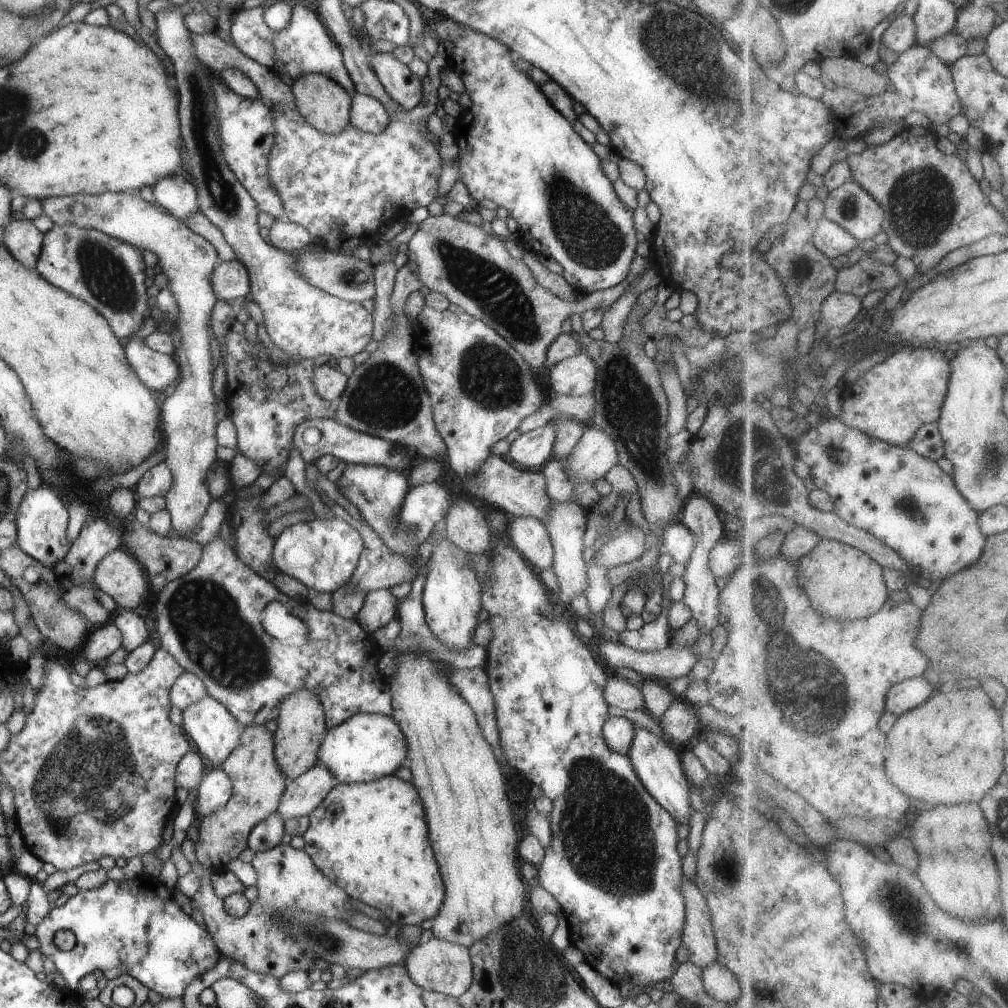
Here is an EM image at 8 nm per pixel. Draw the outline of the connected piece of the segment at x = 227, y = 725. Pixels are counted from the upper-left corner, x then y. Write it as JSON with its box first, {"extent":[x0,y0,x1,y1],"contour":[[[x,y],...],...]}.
{"extent":[181,695,245,768],"contour":[[[209,695],[188,706],[183,713],[184,722],[182,722],[181,728],[190,736],[194,750],[209,767],[220,768],[226,761],[226,758],[240,744],[240,736],[244,733],[245,727],[236,721],[236,718],[224,707],[224,704],[221,704]]]}

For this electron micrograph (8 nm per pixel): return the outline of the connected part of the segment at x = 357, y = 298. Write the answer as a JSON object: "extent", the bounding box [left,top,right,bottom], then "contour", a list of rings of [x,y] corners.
{"extent":[296,248,376,303],"contour":[[[319,248],[301,250],[297,253],[296,260],[298,260],[296,268],[300,270],[300,274],[312,286],[320,288],[327,294],[356,303],[373,299],[376,295],[374,266],[369,261],[359,260],[353,256],[344,256],[344,254],[324,252]]]}

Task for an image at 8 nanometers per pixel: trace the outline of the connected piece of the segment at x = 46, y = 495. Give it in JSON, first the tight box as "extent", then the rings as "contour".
{"extent":[16,484,69,569],"contour":[[[40,484],[35,490],[24,494],[16,510],[17,548],[28,554],[40,564],[54,569],[64,561],[68,554],[68,536],[66,528],[69,524],[69,513],[61,495],[54,489]]]}

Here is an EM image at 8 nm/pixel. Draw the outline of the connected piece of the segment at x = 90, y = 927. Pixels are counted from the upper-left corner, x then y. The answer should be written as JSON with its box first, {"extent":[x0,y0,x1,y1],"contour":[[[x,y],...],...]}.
{"extent":[36,874,220,998],"contour":[[[144,874],[137,877],[135,880],[122,880],[116,881],[108,879],[108,881],[100,886],[96,891],[93,890],[79,890],[76,896],[68,897],[68,902],[60,908],[56,907],[48,912],[48,916],[36,926],[36,937],[40,942],[40,952],[46,958],[50,958],[56,966],[57,972],[64,978],[66,986],[72,991],[80,990],[80,981],[85,976],[93,974],[96,970],[100,970],[108,981],[119,978],[120,976],[130,976],[135,980],[138,980],[143,986],[146,986],[152,992],[164,996],[164,998],[180,998],[184,995],[184,990],[188,986],[188,982],[192,982],[194,978],[198,978],[202,972],[208,972],[216,966],[216,962],[220,960],[220,952],[212,940],[212,936],[207,932],[204,926],[196,924],[196,922],[176,904],[173,895],[170,892],[165,892],[162,886],[157,881],[154,881],[151,877]]]}

